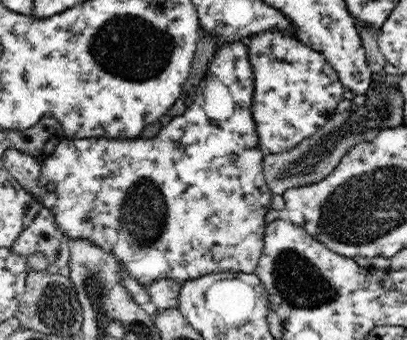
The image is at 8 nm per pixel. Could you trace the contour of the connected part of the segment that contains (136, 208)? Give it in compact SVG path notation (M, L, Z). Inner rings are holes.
M236 41L226 42L222 46L217 46L217 50L208 64L208 73L211 72L222 82L228 86L232 102L236 108L236 112L232 116L228 116L226 120L216 120L209 118L204 110L206 106L206 98L204 94L210 92L210 88L206 88L206 77L202 78L198 86L198 90L190 104L183 114L173 117L173 119L163 126L160 131L152 138L144 139L141 136L127 139L107 139L102 137L99 139L76 139L70 140L64 138L60 141L52 154L42 159L40 163L40 185L43 186L43 196L40 202L55 217L56 223L62 228L62 231L70 239L86 239L102 248L105 252L110 252L123 267L124 275L130 276L140 284L148 287L151 282L160 279L174 279L183 282L188 279L200 278L201 276L212 273L255 273L260 256L263 252L263 238L266 232L265 216L271 208L272 191L268 189L266 179L263 175L263 158L265 154L259 149L259 138L256 130L254 119L252 118L252 98L254 95L254 70L252 70L252 62L248 56L248 47L245 42ZM46 183L56 183L56 191L54 193L46 193Z

